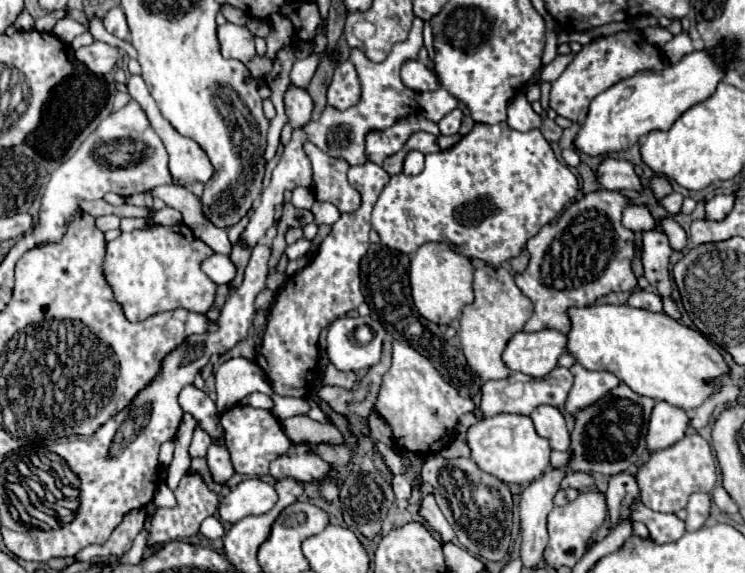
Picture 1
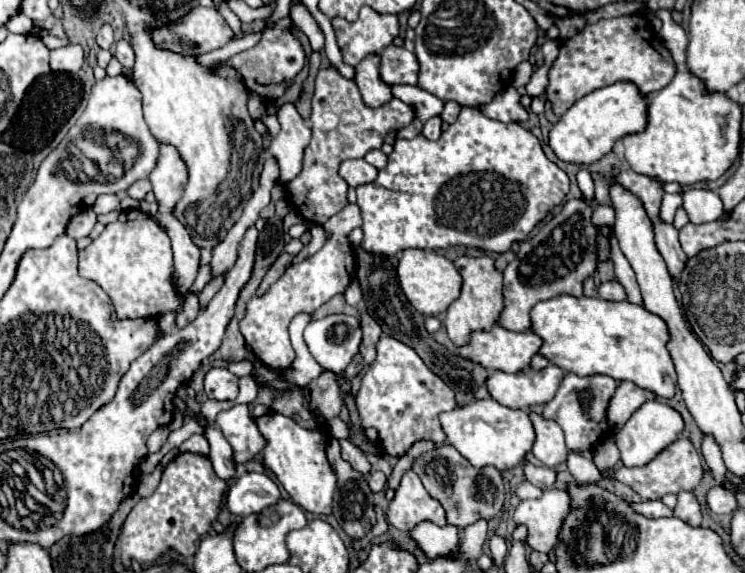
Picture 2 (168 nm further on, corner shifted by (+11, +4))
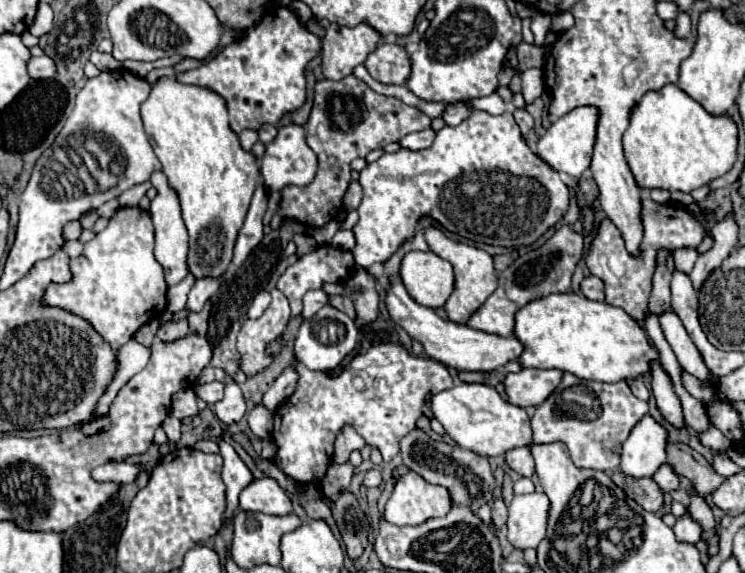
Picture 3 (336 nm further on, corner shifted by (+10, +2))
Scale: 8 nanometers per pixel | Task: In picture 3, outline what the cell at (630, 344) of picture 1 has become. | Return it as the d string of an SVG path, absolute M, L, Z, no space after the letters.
M549 294L545 298L533 300L517 312L515 318L515 336L525 346L519 362L523 368L559 368L571 372L581 380L597 382L619 382L639 378L651 372L651 362L659 360L659 352L649 340L647 332L639 326L635 318L625 314L625 310L611 306L607 302L595 302L583 294Z

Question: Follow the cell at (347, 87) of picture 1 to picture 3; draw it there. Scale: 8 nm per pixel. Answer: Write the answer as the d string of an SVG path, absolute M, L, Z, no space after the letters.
M347 76L339 82L319 80L315 84L315 104L305 124L307 144L317 154L319 166L311 184L307 186L285 186L281 190L281 204L277 216L273 216L271 226L279 224L279 218L295 218L305 226L321 228L343 210L343 196L351 184L349 162L361 156L367 156L371 150L397 142L409 132L425 130L431 126L431 120L405 106L397 98L389 98L373 92L365 82Z

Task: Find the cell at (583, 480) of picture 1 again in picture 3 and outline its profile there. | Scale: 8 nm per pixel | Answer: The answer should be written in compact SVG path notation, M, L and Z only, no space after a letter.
M527 446L525 448L517 448L517 450L511 450L509 454L505 454L505 462L519 476L531 478L535 474L535 462L533 462L533 456L531 456L531 452L529 452Z

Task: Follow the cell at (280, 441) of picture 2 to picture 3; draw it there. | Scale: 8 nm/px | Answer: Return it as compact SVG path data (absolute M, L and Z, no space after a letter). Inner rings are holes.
M377 344L367 354L355 356L353 362L339 374L327 376L297 364L299 382L293 396L275 412L273 418L273 442L277 446L273 462L297 484L319 484L333 458L333 442L337 432L345 424L353 424L355 430L369 440L369 446L379 448L383 462L389 462L399 454L399 442L403 436L415 430L415 422L427 416L431 429L439 436L445 434L443 426L431 412L431 396L449 390L453 378L449 370L431 358L411 356L403 344ZM361 378L365 390L357 390L353 380Z

